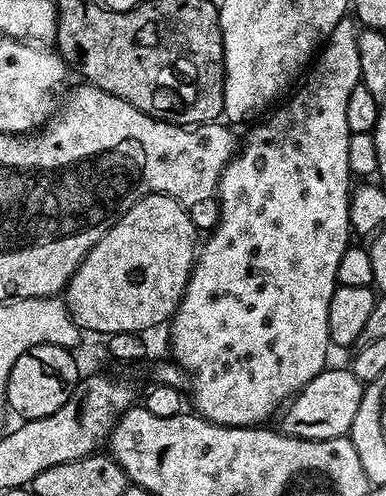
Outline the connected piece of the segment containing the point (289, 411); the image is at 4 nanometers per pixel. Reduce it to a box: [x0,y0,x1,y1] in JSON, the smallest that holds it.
[281,368,364,439]

